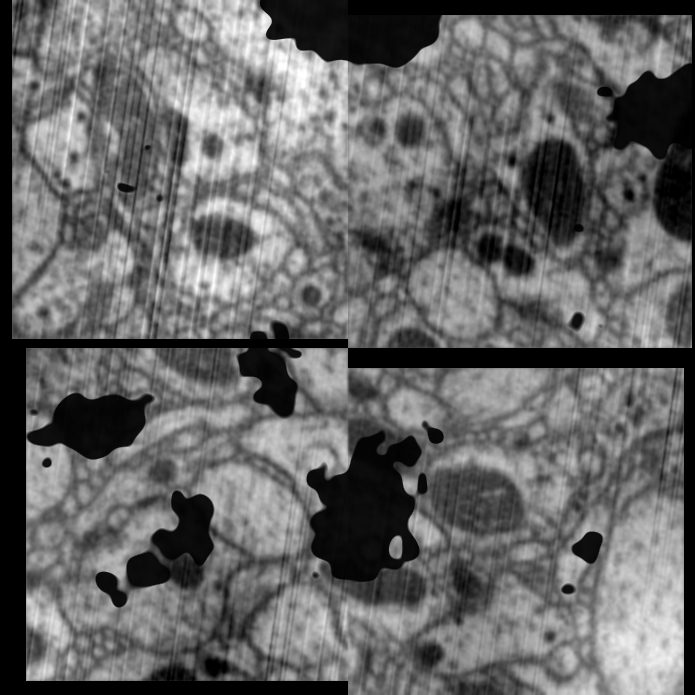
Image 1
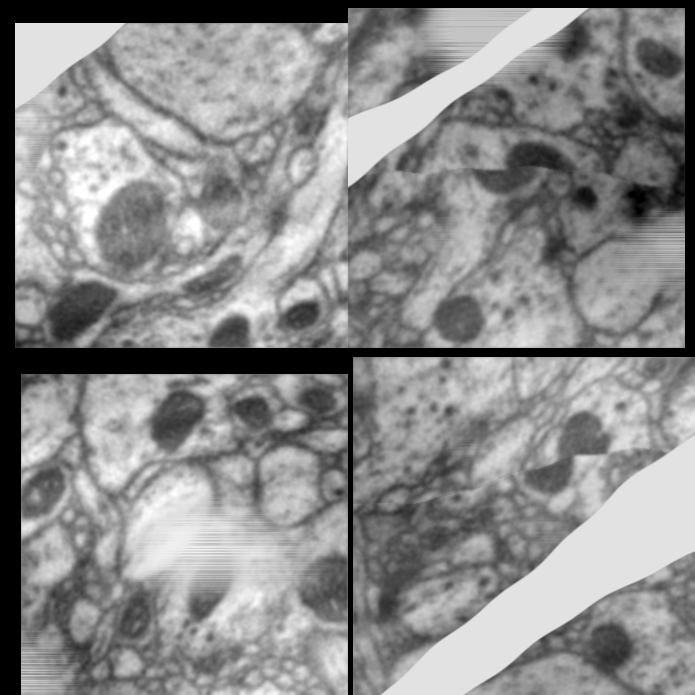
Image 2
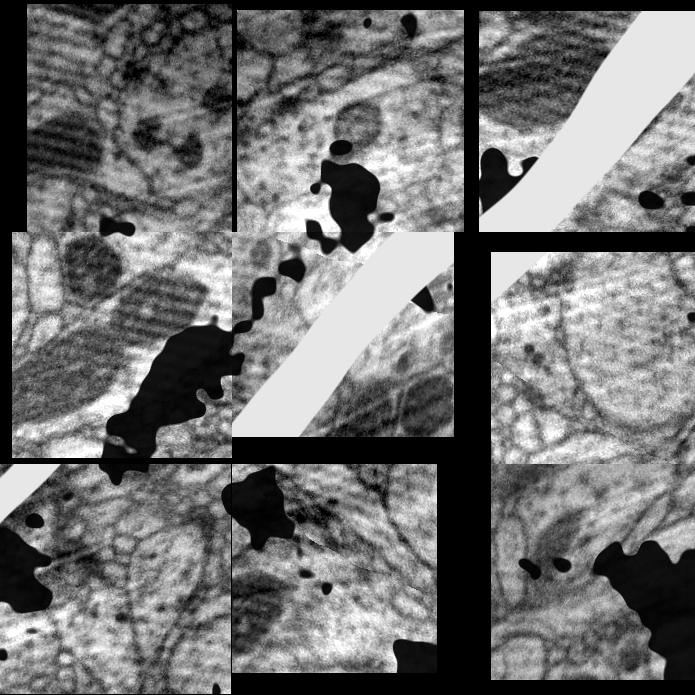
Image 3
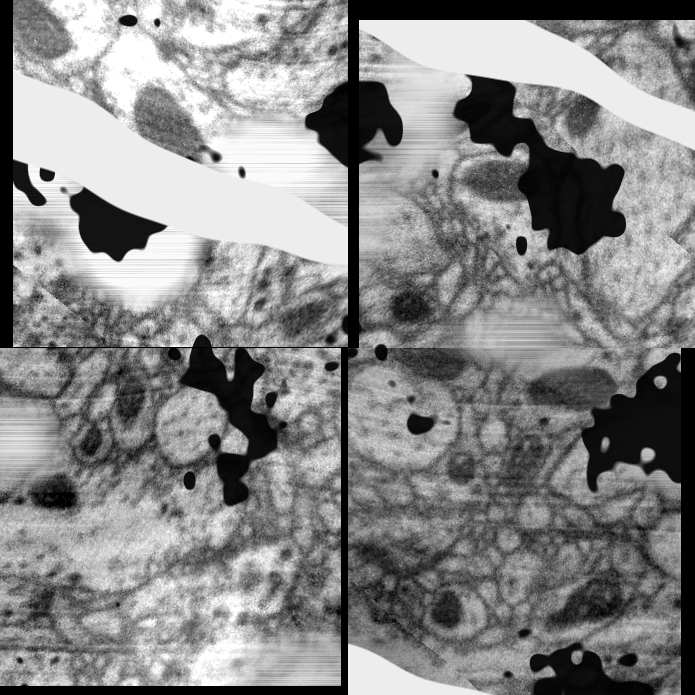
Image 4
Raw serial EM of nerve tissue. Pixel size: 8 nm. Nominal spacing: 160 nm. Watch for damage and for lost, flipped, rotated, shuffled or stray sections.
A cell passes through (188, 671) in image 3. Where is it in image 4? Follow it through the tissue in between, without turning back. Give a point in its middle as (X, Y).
(189, 424)

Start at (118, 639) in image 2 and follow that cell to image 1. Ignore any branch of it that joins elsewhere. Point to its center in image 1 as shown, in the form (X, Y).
(154, 479)

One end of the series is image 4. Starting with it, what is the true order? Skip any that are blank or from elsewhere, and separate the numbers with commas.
4, 2, 1, 3

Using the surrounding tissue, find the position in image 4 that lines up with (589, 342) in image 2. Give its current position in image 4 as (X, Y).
(148, 432)

